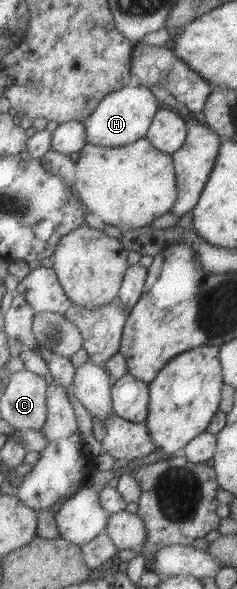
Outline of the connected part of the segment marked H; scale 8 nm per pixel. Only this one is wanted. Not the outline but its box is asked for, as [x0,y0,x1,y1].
[84,85,159,148]

